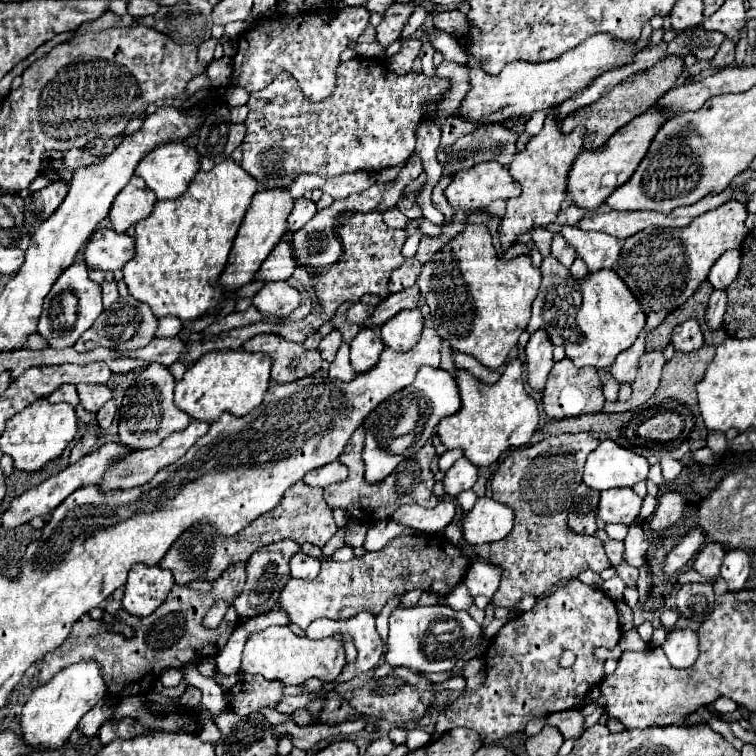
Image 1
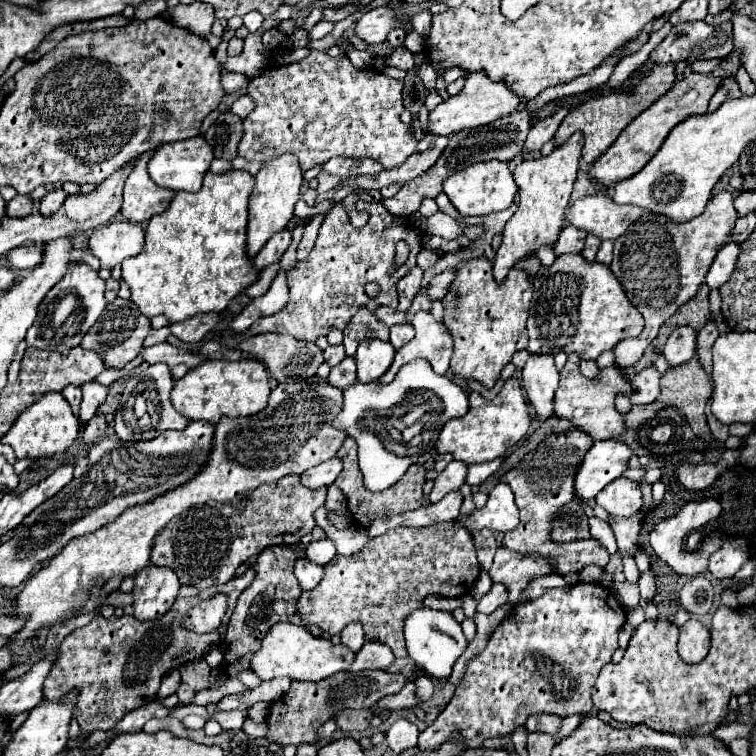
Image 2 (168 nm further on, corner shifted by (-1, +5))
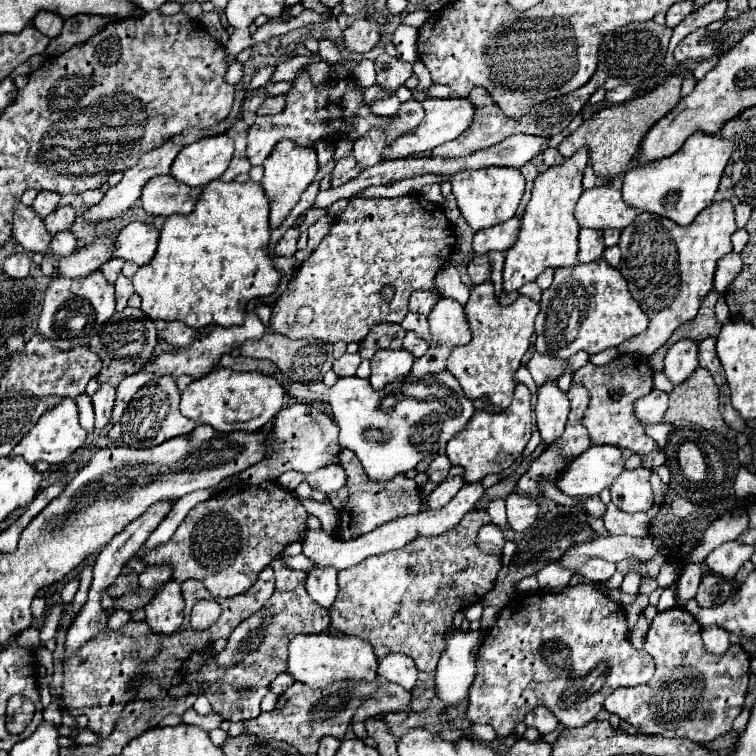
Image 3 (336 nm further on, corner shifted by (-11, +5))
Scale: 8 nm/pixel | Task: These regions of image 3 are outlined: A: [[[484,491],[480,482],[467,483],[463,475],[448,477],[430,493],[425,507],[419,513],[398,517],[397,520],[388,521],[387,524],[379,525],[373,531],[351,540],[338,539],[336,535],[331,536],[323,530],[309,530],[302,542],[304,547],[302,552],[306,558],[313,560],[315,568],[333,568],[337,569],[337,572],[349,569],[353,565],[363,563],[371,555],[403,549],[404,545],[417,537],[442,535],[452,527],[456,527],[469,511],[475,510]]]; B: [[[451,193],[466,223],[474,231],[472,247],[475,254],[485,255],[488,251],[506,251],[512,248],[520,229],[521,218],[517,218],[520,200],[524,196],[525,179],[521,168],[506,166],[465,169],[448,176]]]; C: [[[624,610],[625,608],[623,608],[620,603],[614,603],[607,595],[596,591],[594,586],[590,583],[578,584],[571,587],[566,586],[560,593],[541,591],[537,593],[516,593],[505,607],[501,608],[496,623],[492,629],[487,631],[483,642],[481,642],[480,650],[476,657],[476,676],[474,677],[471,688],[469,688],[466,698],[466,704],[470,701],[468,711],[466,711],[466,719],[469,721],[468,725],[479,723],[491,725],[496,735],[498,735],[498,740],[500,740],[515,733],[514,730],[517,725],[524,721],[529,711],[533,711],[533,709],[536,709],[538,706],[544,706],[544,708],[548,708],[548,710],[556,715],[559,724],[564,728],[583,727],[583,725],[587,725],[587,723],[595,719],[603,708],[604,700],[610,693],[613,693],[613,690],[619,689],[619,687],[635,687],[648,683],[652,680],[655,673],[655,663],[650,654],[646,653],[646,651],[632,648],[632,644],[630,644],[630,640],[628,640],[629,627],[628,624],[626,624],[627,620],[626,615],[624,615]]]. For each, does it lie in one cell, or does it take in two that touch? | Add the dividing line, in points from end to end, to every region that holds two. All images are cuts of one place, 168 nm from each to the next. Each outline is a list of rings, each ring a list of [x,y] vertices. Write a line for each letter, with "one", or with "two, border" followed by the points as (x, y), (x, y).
A: two, border (466, 482), (444, 506), (439, 508), (425, 507)
B: two, border (515, 216), (492, 227), (484, 227), (474, 231)
C: one

